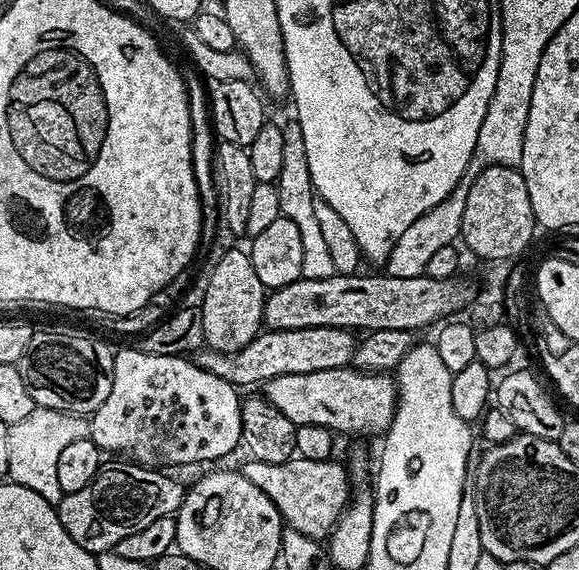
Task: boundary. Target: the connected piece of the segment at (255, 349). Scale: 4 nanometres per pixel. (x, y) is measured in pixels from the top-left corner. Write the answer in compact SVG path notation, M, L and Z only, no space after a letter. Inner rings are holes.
M303 327L302 329L265 329L257 334L247 347L241 347L234 353L220 353L208 347L202 347L192 354L192 361L203 371L227 379L227 383L238 387L244 385L264 386L266 381L279 375L303 375L311 371L344 369L352 362L358 338L350 330L339 327Z

